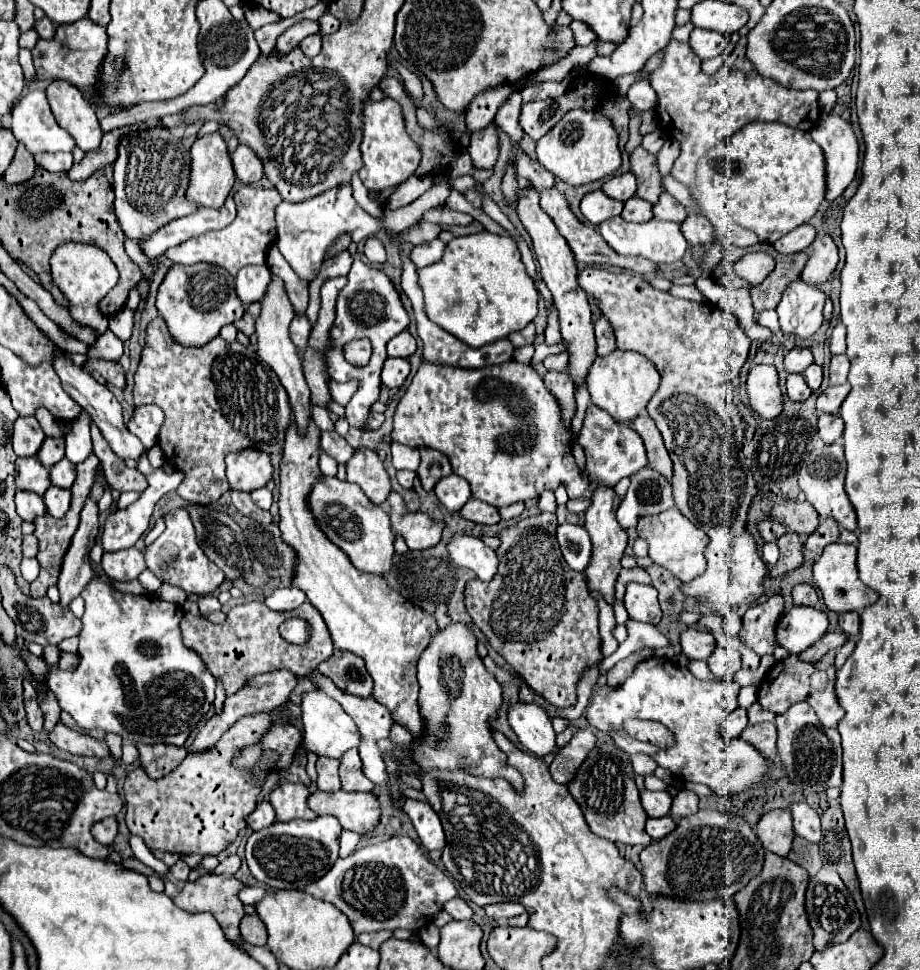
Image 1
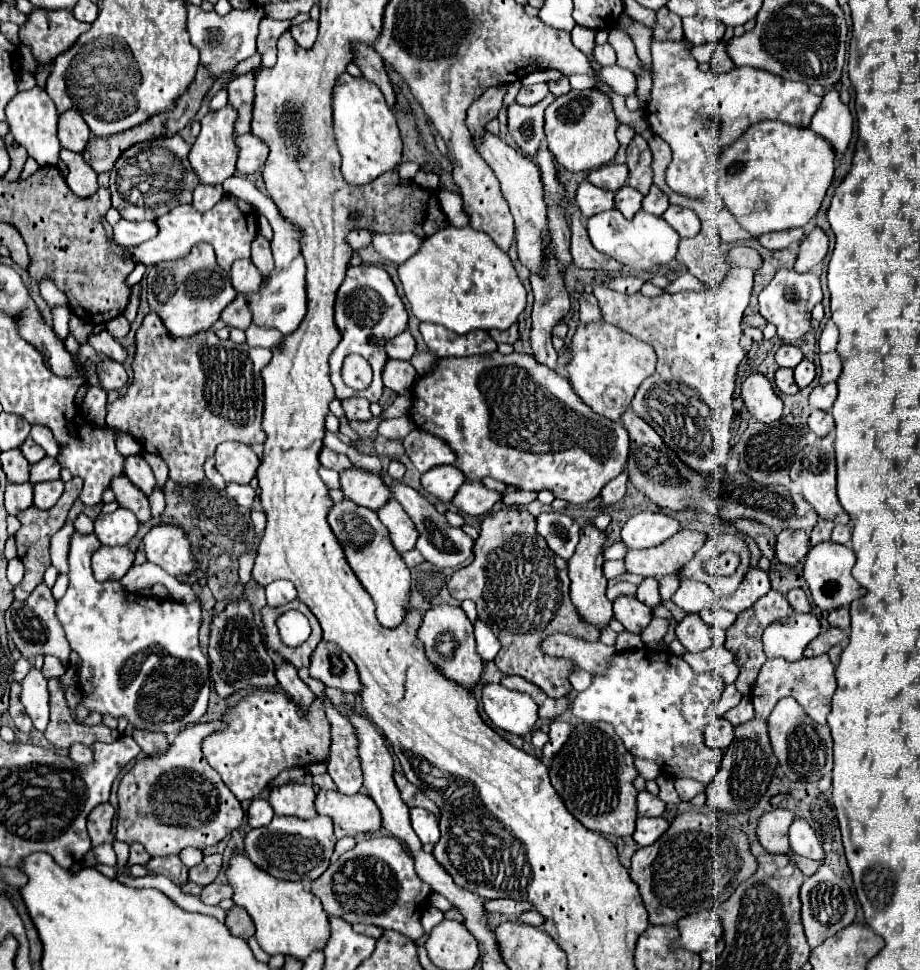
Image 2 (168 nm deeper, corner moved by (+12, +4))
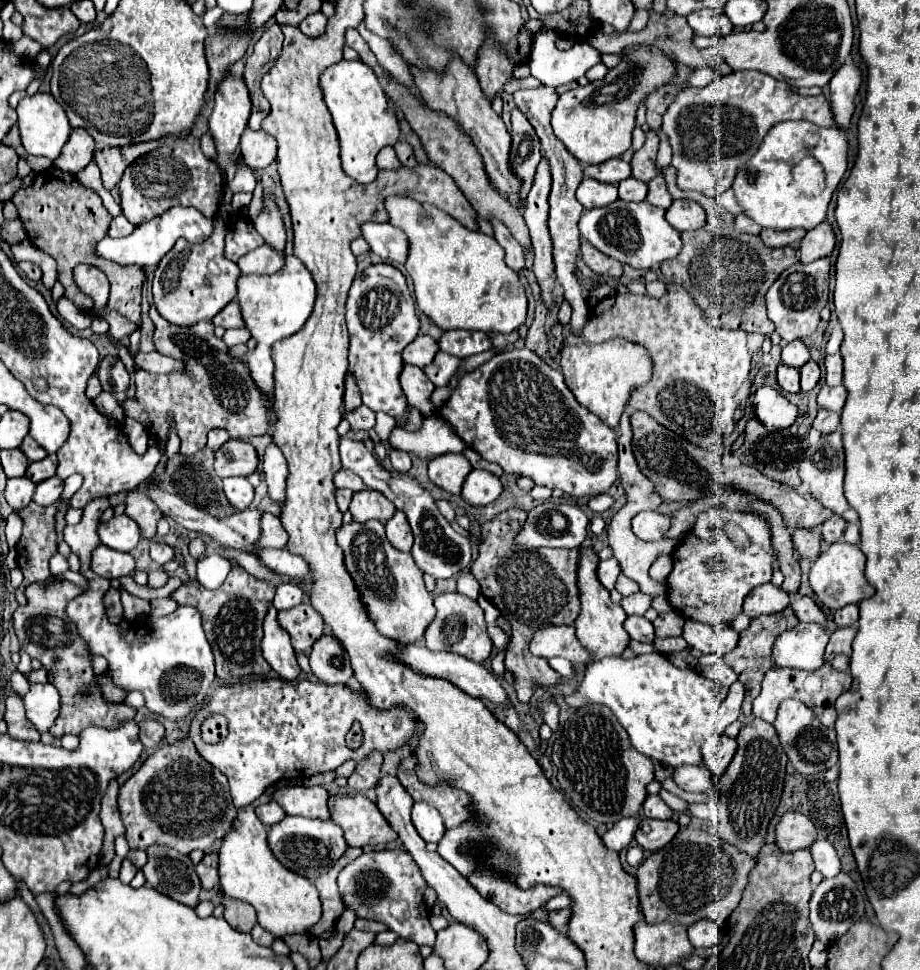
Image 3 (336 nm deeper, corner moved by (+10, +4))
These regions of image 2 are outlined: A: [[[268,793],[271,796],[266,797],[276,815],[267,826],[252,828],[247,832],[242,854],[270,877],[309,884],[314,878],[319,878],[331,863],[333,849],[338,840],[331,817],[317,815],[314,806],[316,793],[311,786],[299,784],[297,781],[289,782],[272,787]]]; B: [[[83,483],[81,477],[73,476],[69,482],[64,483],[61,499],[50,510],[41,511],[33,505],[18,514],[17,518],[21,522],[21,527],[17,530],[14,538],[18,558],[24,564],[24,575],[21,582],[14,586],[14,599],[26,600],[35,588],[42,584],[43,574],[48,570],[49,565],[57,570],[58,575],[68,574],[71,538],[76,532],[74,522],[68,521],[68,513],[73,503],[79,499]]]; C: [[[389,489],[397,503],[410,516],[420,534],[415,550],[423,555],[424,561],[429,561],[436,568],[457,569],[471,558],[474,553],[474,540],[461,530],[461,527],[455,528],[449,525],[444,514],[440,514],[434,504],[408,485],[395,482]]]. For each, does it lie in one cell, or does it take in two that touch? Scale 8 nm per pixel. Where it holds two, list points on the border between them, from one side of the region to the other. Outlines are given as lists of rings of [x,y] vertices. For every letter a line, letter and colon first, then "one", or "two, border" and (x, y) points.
A: two, border (276, 815), (295, 815), (303, 819), (317, 815)
B: two, border (67, 520), (49, 540), (48, 555), (50, 564)
C: one

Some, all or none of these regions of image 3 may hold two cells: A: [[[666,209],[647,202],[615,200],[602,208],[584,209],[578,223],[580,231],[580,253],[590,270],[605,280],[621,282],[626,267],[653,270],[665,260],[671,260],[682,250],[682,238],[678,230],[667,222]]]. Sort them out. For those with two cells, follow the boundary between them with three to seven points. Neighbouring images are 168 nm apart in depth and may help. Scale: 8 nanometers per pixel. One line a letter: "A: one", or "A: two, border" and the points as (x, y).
A: two, border (581, 240), (588, 241), (600, 252), (620, 261), (626, 266)

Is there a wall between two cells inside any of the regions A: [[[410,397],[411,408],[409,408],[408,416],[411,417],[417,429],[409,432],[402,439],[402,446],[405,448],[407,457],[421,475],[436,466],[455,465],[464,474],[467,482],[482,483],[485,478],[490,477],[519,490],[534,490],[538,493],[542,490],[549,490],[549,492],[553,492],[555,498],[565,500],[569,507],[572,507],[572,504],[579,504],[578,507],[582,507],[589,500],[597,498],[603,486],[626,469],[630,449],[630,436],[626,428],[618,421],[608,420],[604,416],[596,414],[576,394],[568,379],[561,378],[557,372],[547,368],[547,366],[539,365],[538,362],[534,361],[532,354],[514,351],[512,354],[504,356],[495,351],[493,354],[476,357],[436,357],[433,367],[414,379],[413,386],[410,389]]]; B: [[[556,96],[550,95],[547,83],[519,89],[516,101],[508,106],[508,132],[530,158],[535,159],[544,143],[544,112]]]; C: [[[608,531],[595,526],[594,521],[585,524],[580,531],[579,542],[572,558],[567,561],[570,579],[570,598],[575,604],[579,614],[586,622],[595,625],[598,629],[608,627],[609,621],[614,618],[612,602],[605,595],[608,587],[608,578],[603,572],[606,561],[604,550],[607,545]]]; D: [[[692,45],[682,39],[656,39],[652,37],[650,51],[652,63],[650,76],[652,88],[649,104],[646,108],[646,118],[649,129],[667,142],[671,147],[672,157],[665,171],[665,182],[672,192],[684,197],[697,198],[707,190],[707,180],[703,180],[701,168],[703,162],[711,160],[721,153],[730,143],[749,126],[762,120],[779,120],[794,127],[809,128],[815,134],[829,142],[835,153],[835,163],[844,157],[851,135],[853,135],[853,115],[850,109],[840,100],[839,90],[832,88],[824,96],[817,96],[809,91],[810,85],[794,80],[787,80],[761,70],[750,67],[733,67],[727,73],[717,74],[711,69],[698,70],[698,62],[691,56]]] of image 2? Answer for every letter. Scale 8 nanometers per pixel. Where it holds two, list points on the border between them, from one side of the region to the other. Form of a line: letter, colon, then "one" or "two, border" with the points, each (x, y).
A: two, border (417, 429), (422, 429), (444, 441), (453, 452), (455, 457), (454, 464)
B: two, border (549, 95), (547, 94), (535, 103), (528, 105), (515, 101)
C: one
D: two, border (822, 97), (816, 110), (809, 118), (808, 127)

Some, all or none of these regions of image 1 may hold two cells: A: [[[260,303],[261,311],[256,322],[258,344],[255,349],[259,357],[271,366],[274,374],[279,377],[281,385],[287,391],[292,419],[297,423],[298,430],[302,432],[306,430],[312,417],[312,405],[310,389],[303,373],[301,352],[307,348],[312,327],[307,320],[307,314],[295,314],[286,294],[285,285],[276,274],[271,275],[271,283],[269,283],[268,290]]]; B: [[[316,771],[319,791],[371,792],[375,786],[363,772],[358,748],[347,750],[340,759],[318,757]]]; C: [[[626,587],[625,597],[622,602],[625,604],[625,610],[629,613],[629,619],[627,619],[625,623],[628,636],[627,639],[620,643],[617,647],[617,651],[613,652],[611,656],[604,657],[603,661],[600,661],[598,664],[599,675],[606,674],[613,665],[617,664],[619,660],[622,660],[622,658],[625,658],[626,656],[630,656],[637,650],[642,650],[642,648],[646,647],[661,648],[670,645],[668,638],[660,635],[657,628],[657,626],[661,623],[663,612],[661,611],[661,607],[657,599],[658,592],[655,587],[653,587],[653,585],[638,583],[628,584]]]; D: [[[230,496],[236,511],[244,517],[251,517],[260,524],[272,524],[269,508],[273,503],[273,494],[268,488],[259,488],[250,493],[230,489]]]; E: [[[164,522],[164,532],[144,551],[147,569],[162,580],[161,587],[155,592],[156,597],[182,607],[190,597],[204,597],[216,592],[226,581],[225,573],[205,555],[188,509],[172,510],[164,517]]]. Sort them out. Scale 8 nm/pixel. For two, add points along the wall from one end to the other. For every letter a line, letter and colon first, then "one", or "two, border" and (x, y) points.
A: two, border (296, 315), (289, 324), (289, 336), (300, 352)
B: two, border (340, 759), (338, 774), (342, 788)
C: two, border (629, 619), (646, 622), (656, 627)
D: two, border (250, 493), (252, 501), (257, 506), (268, 511)
E: two, border (162, 583), (165, 581), (176, 585), (191, 596)

